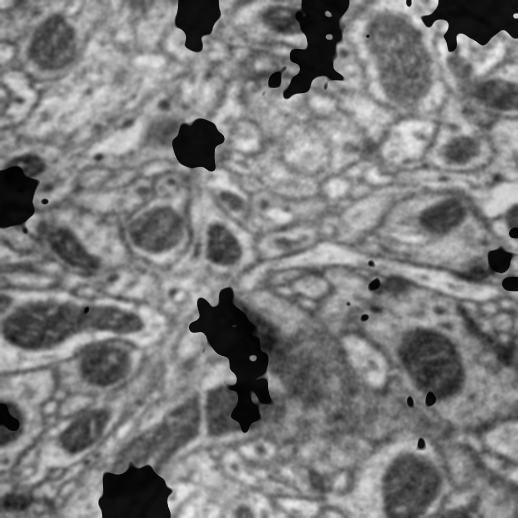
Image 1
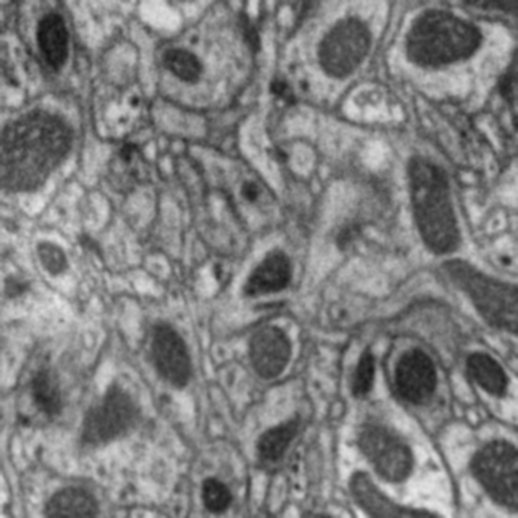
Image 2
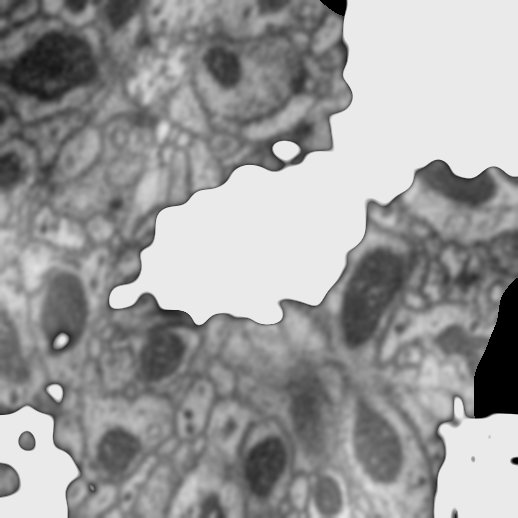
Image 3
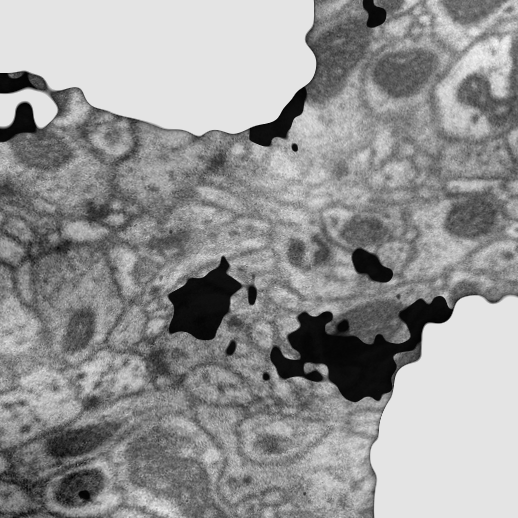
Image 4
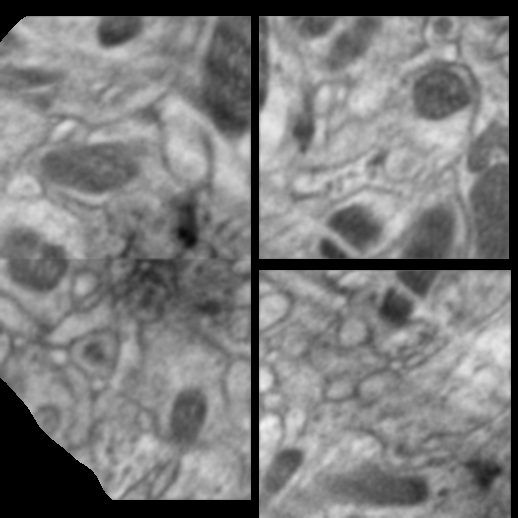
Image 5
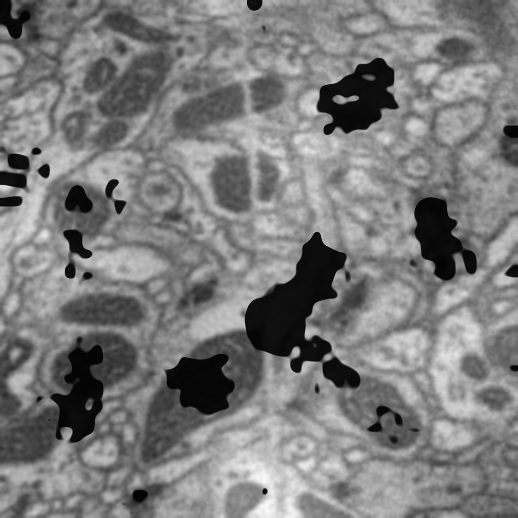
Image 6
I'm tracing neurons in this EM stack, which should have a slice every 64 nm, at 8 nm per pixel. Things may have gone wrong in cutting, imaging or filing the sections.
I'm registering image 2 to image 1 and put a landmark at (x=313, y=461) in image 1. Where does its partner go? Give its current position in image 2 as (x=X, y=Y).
(x=450, y=144)

